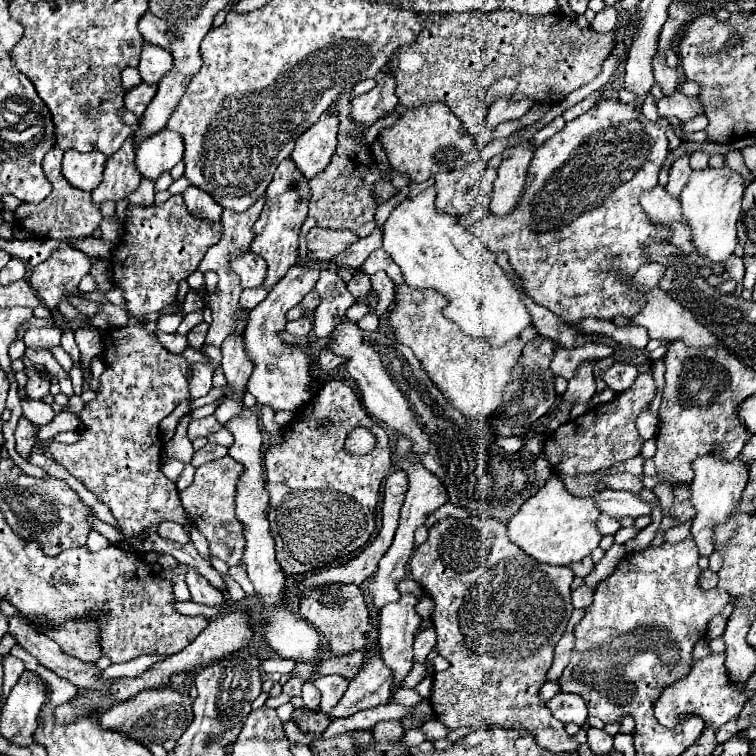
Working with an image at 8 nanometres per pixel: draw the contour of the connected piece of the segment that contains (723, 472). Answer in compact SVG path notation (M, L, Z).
M714 450L714 452L708 452L706 456L696 458L692 462L692 468L694 468L694 480L690 484L690 490L692 490L692 504L698 510L698 514L692 522L692 538L700 550L700 556L710 556L714 550L712 528L716 524L722 524L724 520L728 520L728 516L736 508L736 504L740 502L742 490L748 482L748 466L744 464L744 460L740 456L734 460L724 460L722 454L718 450Z

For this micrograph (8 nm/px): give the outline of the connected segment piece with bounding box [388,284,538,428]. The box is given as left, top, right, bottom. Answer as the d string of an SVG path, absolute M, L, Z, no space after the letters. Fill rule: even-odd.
M406 284L396 286L388 326L394 330L396 342L408 346L416 354L422 368L428 372L434 386L446 396L450 406L460 410L474 428L480 428L502 404L502 390L510 380L510 372L526 342L538 338L538 332L534 330L534 324L530 324L508 344L492 346L482 338L466 336L458 324L442 314L446 306L448 300L436 290L416 290Z

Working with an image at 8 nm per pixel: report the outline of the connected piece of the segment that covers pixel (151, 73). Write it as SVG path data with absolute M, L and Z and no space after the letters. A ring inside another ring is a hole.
M144 44L142 54L140 54L140 64L138 72L146 84L158 84L160 76L172 68L172 56L168 50L154 46L154 44Z

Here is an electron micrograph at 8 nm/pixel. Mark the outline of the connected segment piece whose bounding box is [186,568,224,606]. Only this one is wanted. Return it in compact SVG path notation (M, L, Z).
M188 568L186 584L188 584L188 588L190 588L190 600L192 600L192 602L208 604L208 606L224 604L224 596L222 596L216 588L212 588L212 586L208 584L208 580L202 578L194 568Z

